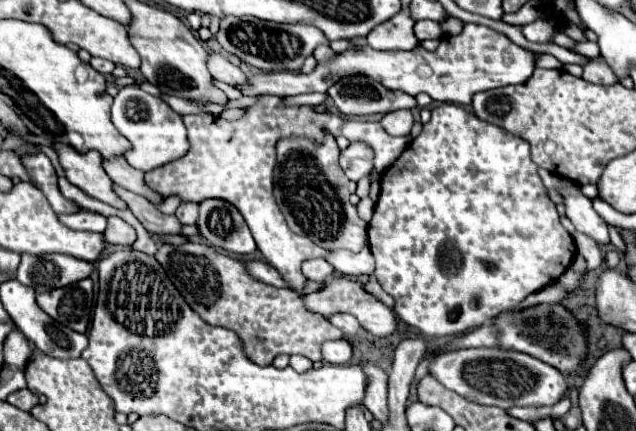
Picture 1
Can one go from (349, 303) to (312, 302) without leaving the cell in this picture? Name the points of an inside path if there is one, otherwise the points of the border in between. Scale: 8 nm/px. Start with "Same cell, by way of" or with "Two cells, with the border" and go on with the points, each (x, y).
Same cell, by way of (331, 308)

